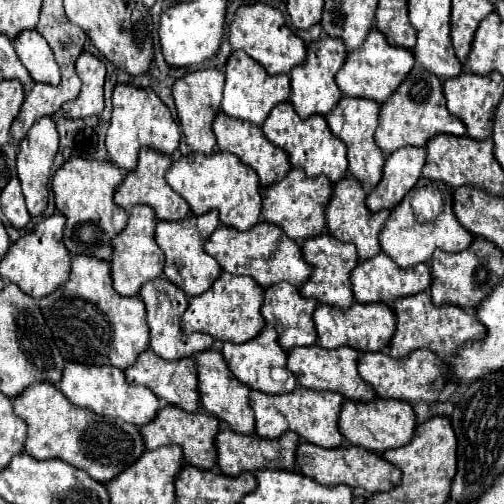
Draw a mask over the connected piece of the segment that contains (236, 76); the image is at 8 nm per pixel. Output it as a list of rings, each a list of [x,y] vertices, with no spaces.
[[[233,51],[225,63],[225,89],[223,89],[221,111],[227,113],[229,117],[261,125],[277,103],[287,101],[289,91],[291,85],[287,75],[267,75],[267,71],[263,71],[263,67],[255,63],[249,55],[245,55],[243,51]]]

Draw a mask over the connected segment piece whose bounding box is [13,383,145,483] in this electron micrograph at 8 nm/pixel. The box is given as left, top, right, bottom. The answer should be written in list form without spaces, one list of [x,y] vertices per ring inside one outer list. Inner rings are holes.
[[[33,383],[13,399],[13,413],[27,423],[25,453],[35,459],[63,459],[73,467],[87,471],[99,483],[105,483],[125,471],[145,451],[135,425],[95,415],[63,399],[63,393],[49,383]]]

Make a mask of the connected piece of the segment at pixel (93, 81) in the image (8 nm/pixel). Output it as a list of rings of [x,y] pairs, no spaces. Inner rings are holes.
[[[83,51],[75,61],[77,75],[81,79],[81,93],[77,99],[67,101],[63,107],[69,107],[67,115],[71,119],[85,119],[103,111],[103,83],[105,83],[105,65],[95,55]]]

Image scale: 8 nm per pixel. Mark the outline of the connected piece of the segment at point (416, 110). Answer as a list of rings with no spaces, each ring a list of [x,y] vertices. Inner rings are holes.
[[[415,63],[415,67],[409,71],[409,75],[403,79],[403,83],[395,89],[395,93],[381,105],[379,111],[379,125],[375,131],[375,143],[377,147],[389,155],[401,147],[413,145],[413,147],[423,147],[427,139],[439,133],[449,133],[449,135],[465,135],[465,127],[459,119],[455,119],[445,103],[443,103],[443,85],[437,75],[427,71],[423,65]]]

